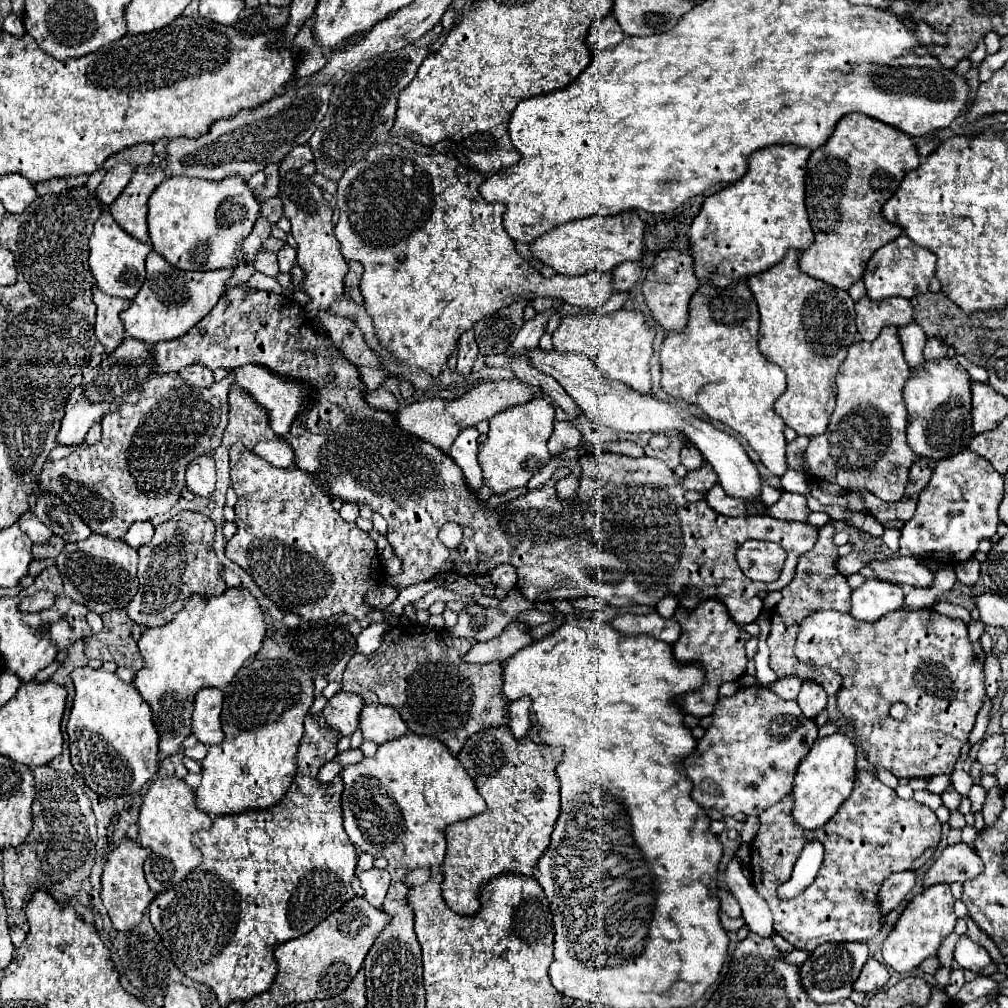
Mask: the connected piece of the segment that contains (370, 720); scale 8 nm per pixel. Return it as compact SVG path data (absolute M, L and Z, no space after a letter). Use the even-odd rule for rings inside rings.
M366 704L362 708L360 730L364 740L370 740L374 744L384 744L408 732L398 710L394 710L392 706L382 706L382 704Z

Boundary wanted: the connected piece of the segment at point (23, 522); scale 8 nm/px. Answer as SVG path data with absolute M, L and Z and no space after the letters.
M28 510L26 514L22 514L22 518L18 520L18 526L20 526L20 530L22 530L28 538L32 538L34 544L44 544L44 542L52 536L52 532L46 530L46 526L34 516L32 510Z

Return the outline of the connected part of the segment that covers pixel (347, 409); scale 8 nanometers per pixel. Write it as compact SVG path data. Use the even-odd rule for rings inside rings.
M240 284L240 286L232 286L228 288L222 298L218 300L218 304L214 306L214 310L202 320L198 322L198 326L194 326L194 330L190 330L188 334L184 334L182 338L176 338L176 340L170 340L170 342L158 342L152 346L152 356L154 356L154 374L166 374L166 372L180 372L182 368L186 368L188 364L202 364L202 366L208 366L210 370L216 370L216 368L238 368L242 364L250 364L250 362L256 362L256 364L264 364L268 366L270 370L274 370L276 374L282 374L282 376L292 376L292 378L300 378L304 382L308 382L310 386L314 386L316 390L316 402L310 406L310 410L306 410L304 414L300 414L296 418L296 422L292 424L290 432L284 436L284 440L294 448L294 454L296 454L296 466L300 470L306 470L306 472L316 472L320 476L320 480L326 482L328 486L328 492L336 498L342 498L342 500L350 500L350 502L356 502L356 504L368 504L374 512L380 512L386 522L388 522L388 532L386 532L386 538L388 542L392 544L394 548L394 554L404 560L404 568L402 568L402 574L398 576L388 576L386 580L387 585L398 586L398 588L406 588L406 586L412 586L412 584L418 584L418 582L428 582L432 580L436 574L442 574L442 572L454 572L454 574L460 574L460 576L478 576L478 574L488 574L494 566L498 564L512 564L516 566L518 570L518 576L520 576L520 592L530 600L530 602L550 602L550 600L574 600L574 598L582 598L582 596L596 596L600 600L604 600L606 604L610 606L616 606L616 608L630 608L630 606L636 606L636 604L644 604L644 606L656 606L666 594L672 594L680 606L684 606L686 610L694 610L698 606L698 602L702 600L710 600L710 598L720 598L720 602L728 608L732 620L736 624L748 624L748 622L754 622L758 616L760 616L760 610L762 610L762 600L758 598L758 592L770 592L770 590L782 590L784 586L788 586L788 582L794 578L794 570L796 570L796 562L798 558L810 550L816 542L816 534L818 534L818 528L806 524L806 522L788 522L788 520L778 520L778 518L772 518L772 516L756 516L756 518L746 518L746 516L740 516L740 518L728 518L728 516L722 516L718 512L714 512L704 500L698 500L698 502L688 502L686 500L686 492L700 492L704 494L708 488L712 488L716 484L716 474L714 474L714 468L710 464L702 466L700 470L694 470L694 472L688 472L684 478L676 478L674 472L662 462L662 460L656 460L656 458L648 458L648 456L642 456L642 458L630 458L630 456L622 456L622 454L614 454L614 452L592 452L592 454L584 454L580 456L580 468L582 468L582 474L580 474L580 488L576 492L576 496L572 500L558 500L556 498L556 482L564 476L570 474L570 468L562 466L558 468L552 478L538 490L530 490L526 492L524 496L518 496L516 500L508 502L508 504L502 504L498 506L496 510L484 510L480 506L480 502L476 502L472 498L472 492L468 490L464 478L462 478L462 470L454 464L454 460L444 454L440 448L428 444L428 442L422 442L418 440L416 436L400 430L396 424L394 424L394 416L390 412L380 412L380 410L374 410L370 406L366 406L364 402L364 386L360 384L358 380L358 370L354 364L350 364L344 356L340 356L340 352L332 346L332 342L328 338L324 338L322 334L318 334L312 326L308 326L310 320L306 318L306 314L302 312L302 306L296 304L292 298L286 298L286 296L280 296L276 292L270 292L270 290L256 290L256 288L248 288L246 284ZM446 522L456 522L462 526L464 530L464 538L460 542L458 548L452 548L448 550L440 540L438 540L438 530L442 524ZM754 532L764 532L764 540L770 540L770 542L776 542L780 546L786 548L786 564L782 568L782 574L780 574L780 580L778 582L754 582L750 580L748 576L744 576L744 572L740 570L738 562L736 562L736 550L740 544L744 544L746 540L758 536L760 534L754 534Z

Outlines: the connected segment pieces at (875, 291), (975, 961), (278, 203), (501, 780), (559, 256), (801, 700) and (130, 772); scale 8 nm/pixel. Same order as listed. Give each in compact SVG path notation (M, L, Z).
M898 236L890 244L882 246L880 250L874 252L870 258L862 282L866 284L868 296L872 300L884 300L892 296L904 296L904 298L914 298L918 294L928 292L928 284L934 278L934 268L936 268L936 256L914 244L908 236Z
M962 936L960 942L956 944L954 958L956 958L956 962L958 962L960 968L972 970L972 972L980 972L980 970L984 970L984 968L992 962L992 958L990 958L990 954L986 952L986 948L974 944L974 942L968 940L966 936Z
M272 196L268 198L264 204L262 204L262 212L260 212L270 224L276 224L280 218L282 218L282 200L278 196Z
M508 726L482 730L474 734L472 738L468 738L468 742L458 754L458 760L472 776L488 808L470 820L462 820L446 828L448 848L446 848L446 858L442 862L442 874L444 874L442 894L444 894L446 904L454 912L462 916L476 914L480 908L480 898L478 898L480 886L494 876L500 876L506 872L526 874L526 876L532 874L532 868L538 864L538 858L542 858L542 854L546 852L546 846L550 844L550 834L560 814L560 784L558 784L554 770L562 762L562 758L564 758L562 748L534 744L530 738L516 740L510 734Z
M636 212L616 216L590 216L566 222L530 244L534 258L552 266L558 274L580 276L590 270L612 272L622 262L638 262L644 254L644 222Z
M804 682L796 700L804 716L814 720L822 710L826 710L826 698L826 692L816 682Z
M84 666L76 668L70 676L76 688L66 724L72 766L84 778L86 786L98 794L132 794L156 774L160 762L158 732L152 724L150 706L132 684L122 682L112 672Z

